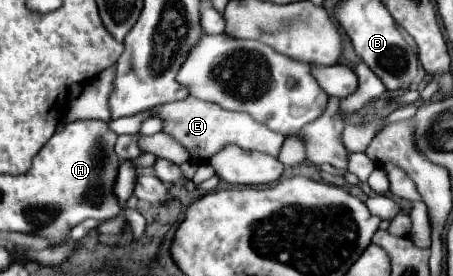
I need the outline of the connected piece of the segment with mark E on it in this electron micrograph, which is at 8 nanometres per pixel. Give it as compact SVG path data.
M194 97L158 105L158 107L150 109L150 113L152 113L152 117L162 119L162 123L164 123L162 131L168 133L170 137L174 137L180 145L184 145L190 153L190 159L200 159L200 161L208 161L216 151L220 151L222 147L226 147L230 143L234 143L246 151L262 151L262 153L276 157L286 139L282 133L270 131L266 125L254 121L246 113L226 111L214 103L206 103L206 101L200 101Z

